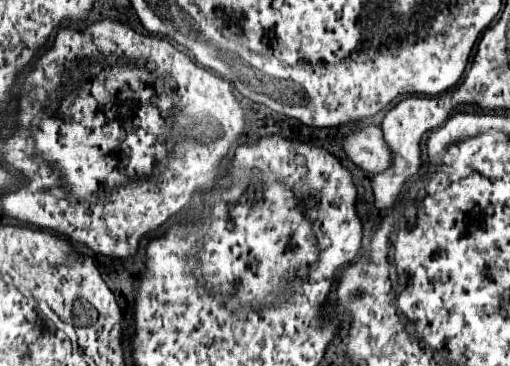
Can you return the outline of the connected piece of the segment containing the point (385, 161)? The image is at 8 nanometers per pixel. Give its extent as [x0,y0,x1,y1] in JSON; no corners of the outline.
[345,126,391,174]

